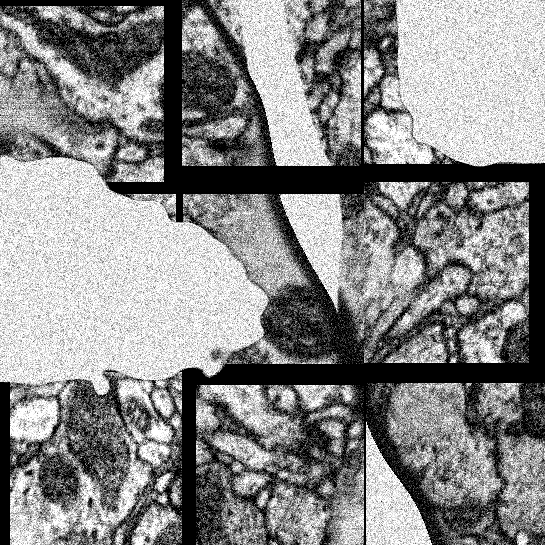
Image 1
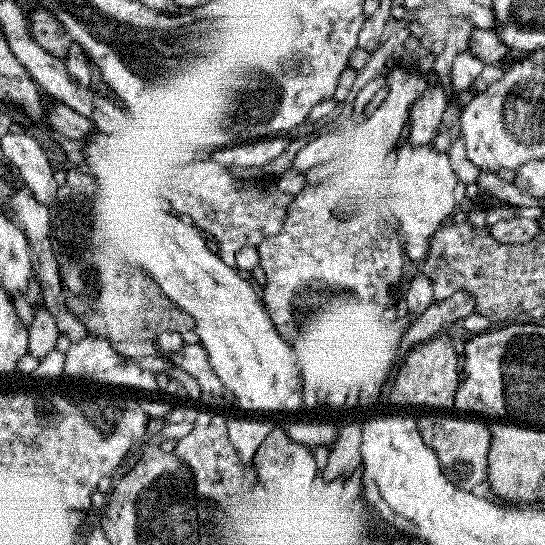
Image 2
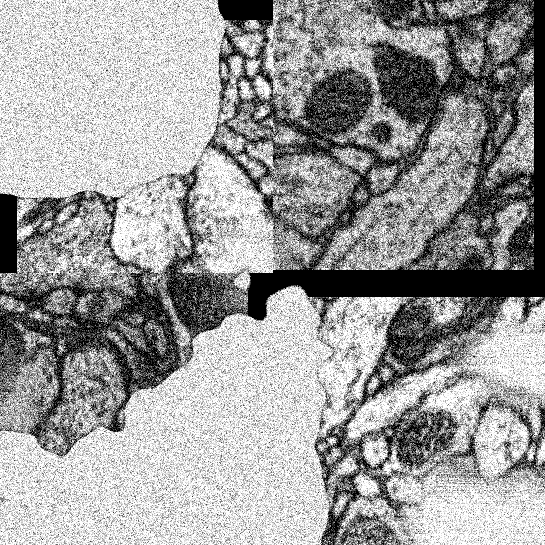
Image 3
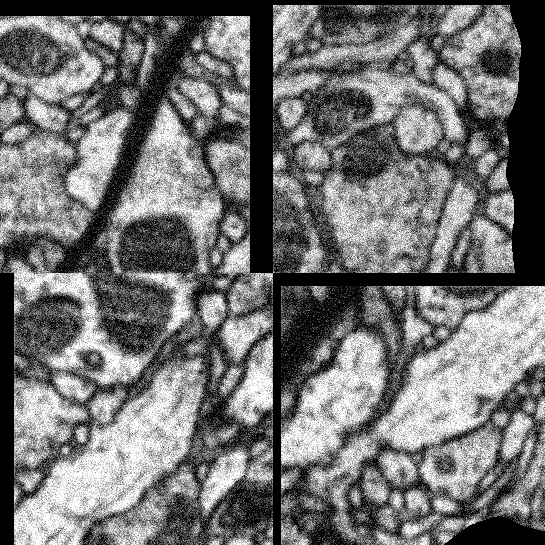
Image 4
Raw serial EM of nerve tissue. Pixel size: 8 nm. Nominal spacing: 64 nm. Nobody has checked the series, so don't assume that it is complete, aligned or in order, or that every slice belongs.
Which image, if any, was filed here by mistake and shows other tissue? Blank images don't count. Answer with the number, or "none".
none

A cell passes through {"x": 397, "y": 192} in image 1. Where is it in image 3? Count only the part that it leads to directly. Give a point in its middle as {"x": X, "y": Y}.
{"x": 148, "y": 213}

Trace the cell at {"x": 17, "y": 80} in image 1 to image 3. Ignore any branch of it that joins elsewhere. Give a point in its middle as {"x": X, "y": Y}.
{"x": 470, "y": 56}

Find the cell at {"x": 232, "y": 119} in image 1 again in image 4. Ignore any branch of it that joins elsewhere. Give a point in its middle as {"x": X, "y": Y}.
{"x": 244, "y": 103}

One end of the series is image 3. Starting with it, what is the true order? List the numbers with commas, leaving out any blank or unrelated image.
3, 4, 2, 1

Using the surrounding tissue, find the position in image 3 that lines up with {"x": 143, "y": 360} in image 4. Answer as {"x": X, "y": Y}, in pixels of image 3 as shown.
{"x": 421, "y": 122}

